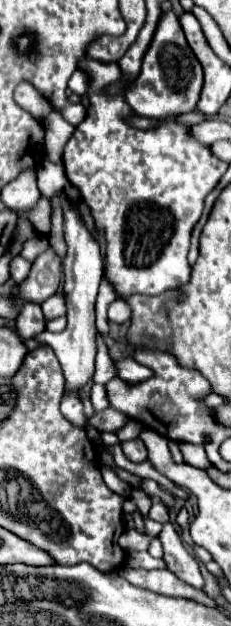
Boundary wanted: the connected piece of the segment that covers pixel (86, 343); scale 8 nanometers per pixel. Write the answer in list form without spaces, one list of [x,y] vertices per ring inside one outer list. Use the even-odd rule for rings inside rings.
[[[61,193],[63,211],[65,211],[65,241],[67,241],[67,257],[63,261],[63,295],[67,303],[67,329],[63,333],[39,333],[37,341],[43,341],[53,347],[65,375],[67,391],[81,391],[95,373],[95,355],[97,355],[97,327],[95,327],[95,299],[97,289],[103,277],[103,259],[99,253],[99,245],[89,231],[85,229],[81,215],[73,205],[69,205],[67,197]]]

